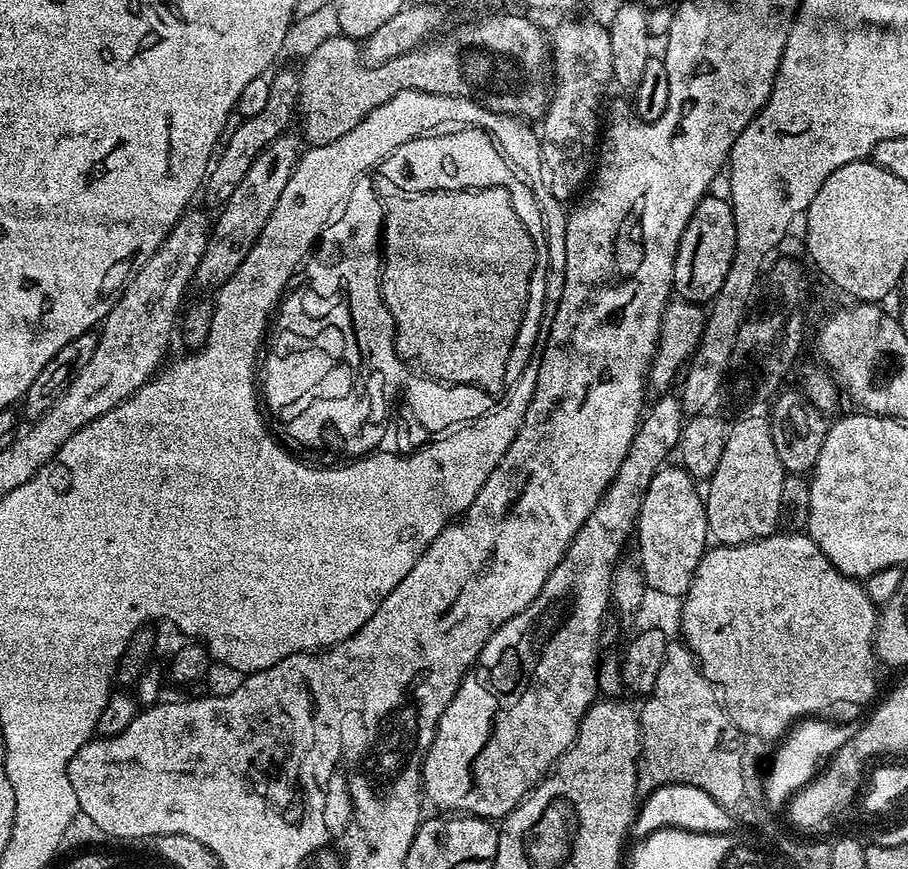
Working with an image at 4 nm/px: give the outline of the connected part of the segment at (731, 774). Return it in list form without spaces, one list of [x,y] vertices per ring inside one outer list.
[[[683,642],[669,643],[666,658],[662,662],[662,670],[658,670],[658,682],[654,682],[654,690],[647,693],[644,709],[639,709],[640,730],[647,741],[647,747],[640,749],[638,763],[643,767],[640,785],[650,793],[656,788],[668,784],[689,784],[710,794],[710,790],[738,790],[740,796],[740,747],[736,732],[728,724],[727,707],[722,703],[717,689],[705,678],[700,670],[700,663],[688,645]]]

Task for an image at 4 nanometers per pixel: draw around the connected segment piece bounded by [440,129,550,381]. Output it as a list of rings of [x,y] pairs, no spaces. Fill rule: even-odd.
[[[459,129],[446,130],[440,139],[440,152],[444,152],[444,186],[441,192],[462,192],[474,188],[504,188],[510,194],[510,202],[522,218],[530,238],[534,242],[536,261],[534,270],[530,274],[530,290],[526,298],[526,310],[518,330],[518,338],[512,347],[512,353],[508,359],[508,380],[513,381],[520,377],[522,370],[534,358],[542,337],[542,305],[546,302],[546,274],[550,266],[550,250],[546,246],[546,222],[542,218],[540,203],[536,197],[533,185],[525,177],[513,168],[510,162],[506,162],[501,155],[497,155],[497,147],[489,143],[480,130],[463,133]],[[536,348],[536,349],[535,349]],[[534,351],[534,352],[532,352]]]

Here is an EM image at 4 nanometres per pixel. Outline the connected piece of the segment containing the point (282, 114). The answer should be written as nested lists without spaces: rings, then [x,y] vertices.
[[[284,68],[276,77],[271,77],[269,86],[269,97],[266,106],[254,117],[241,119],[238,131],[232,137],[230,142],[223,149],[224,154],[217,158],[211,165],[210,171],[206,177],[206,192],[208,188],[208,200],[215,206],[222,206],[230,198],[230,194],[234,194],[238,182],[242,182],[242,178],[246,178],[246,170],[250,170],[250,166],[254,162],[254,158],[258,158],[258,154],[262,154],[268,144],[274,138],[278,138],[281,134],[289,131],[291,122],[294,120],[294,109],[297,107],[300,97],[300,78],[295,71],[292,72],[288,68]]]

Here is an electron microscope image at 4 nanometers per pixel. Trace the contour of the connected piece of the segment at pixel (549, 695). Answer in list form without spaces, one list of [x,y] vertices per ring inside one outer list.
[[[660,394],[657,395],[655,399],[656,401],[654,401],[653,404],[651,401],[651,403],[647,405],[640,425],[636,428],[634,442],[630,442],[630,450],[626,454],[626,458],[622,462],[618,474],[612,480],[612,485],[604,491],[604,497],[600,499],[598,506],[590,514],[590,518],[586,518],[586,522],[578,530],[578,534],[574,534],[574,538],[570,542],[566,554],[562,560],[558,562],[558,566],[554,566],[550,578],[546,578],[546,586],[542,586],[538,598],[534,598],[534,602],[530,602],[530,606],[526,606],[526,610],[522,610],[514,618],[510,618],[503,626],[497,628],[496,631],[492,633],[491,638],[482,646],[482,650],[478,654],[475,664],[468,669],[468,673],[466,673],[464,679],[461,680],[460,688],[454,694],[450,706],[446,706],[446,710],[441,714],[440,721],[436,727],[436,733],[434,734],[434,742],[430,746],[430,750],[424,759],[424,794],[429,801],[432,799],[433,802],[440,807],[437,809],[439,809],[441,813],[482,816],[485,820],[491,820],[493,822],[509,816],[509,814],[524,801],[524,797],[556,767],[557,760],[559,760],[560,757],[563,756],[564,751],[575,742],[582,718],[588,713],[588,707],[596,703],[598,699],[598,678],[596,677],[596,669],[598,667],[598,661],[602,656],[600,627],[610,608],[612,576],[616,573],[616,565],[621,563],[622,556],[620,556],[620,551],[623,550],[624,543],[626,543],[627,540],[629,543],[630,537],[633,535],[636,527],[636,516],[640,513],[640,507],[642,506],[642,498],[646,494],[646,490],[650,486],[654,474],[659,472],[662,465],[667,461],[664,459],[667,458],[668,452],[675,453],[677,449],[679,449],[680,435],[684,429],[686,419],[686,413],[679,395]]]

